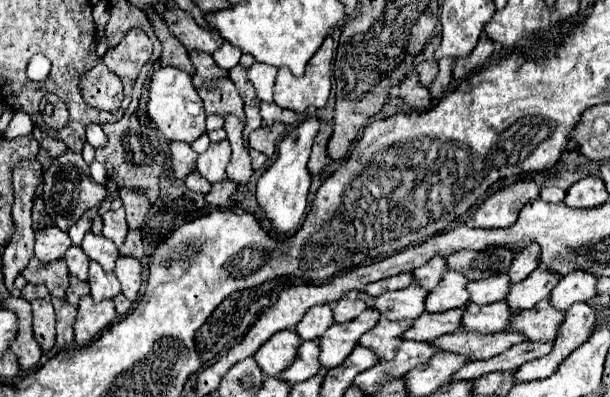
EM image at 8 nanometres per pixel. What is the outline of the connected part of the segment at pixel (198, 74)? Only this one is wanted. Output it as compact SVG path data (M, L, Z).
M192 50L188 52L196 72L192 74L192 82L194 86L200 86L202 82L208 82L208 80L216 80L216 78L228 78L228 72L218 68L214 58L208 56L206 52L200 52L200 50Z

